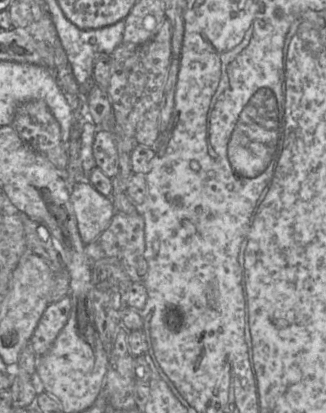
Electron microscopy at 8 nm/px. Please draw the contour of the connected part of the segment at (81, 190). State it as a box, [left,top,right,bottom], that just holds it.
[70,181,116,242]

